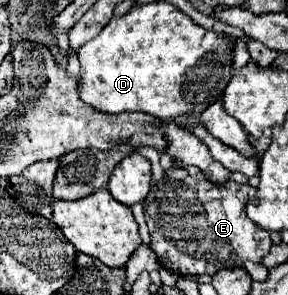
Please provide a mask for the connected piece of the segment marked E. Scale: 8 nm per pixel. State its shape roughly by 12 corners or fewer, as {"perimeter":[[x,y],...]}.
{"perimeter":[[202,173],[144,209],[162,267],[214,275],[260,263],[254,187]]}

